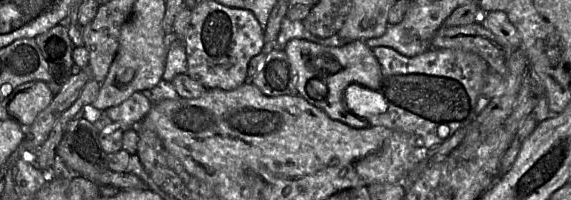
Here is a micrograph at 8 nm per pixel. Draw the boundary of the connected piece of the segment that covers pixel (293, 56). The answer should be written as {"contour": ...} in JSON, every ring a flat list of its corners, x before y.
{"contour":[[292,39,284,47,295,74,297,94,320,108,331,119,352,128,369,127,369,122,350,111,344,101,344,91,352,83,376,90,382,81,381,65,365,41,356,40,338,47,325,46,305,39]]}

